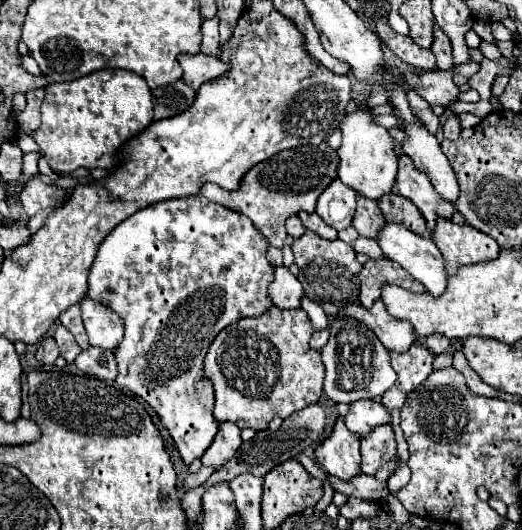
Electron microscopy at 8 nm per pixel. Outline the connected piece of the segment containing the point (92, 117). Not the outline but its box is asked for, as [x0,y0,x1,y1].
[31,70,153,174]

